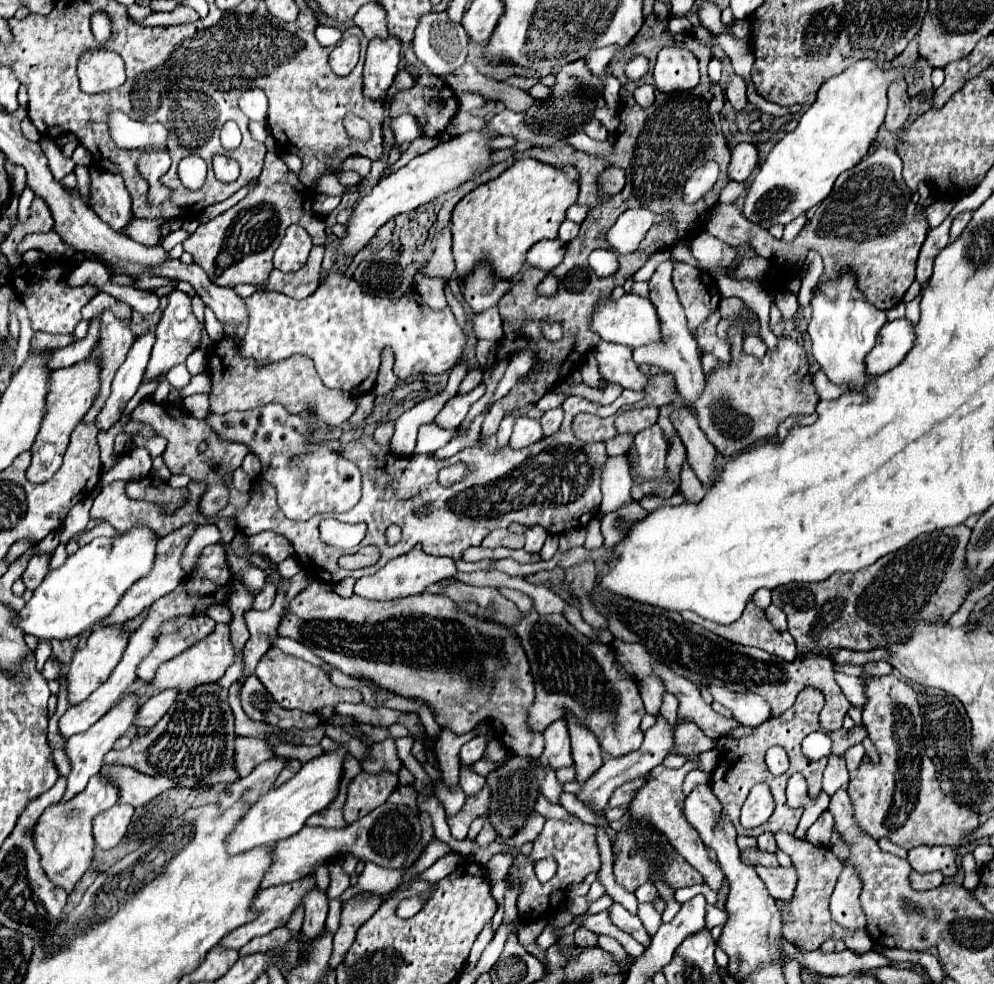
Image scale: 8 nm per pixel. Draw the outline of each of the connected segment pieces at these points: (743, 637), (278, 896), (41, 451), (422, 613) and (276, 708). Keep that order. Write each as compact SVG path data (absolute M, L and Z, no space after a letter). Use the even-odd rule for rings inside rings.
M749 602L747 608L743 610L741 618L729 626L719 626L715 622L707 622L701 616L697 616L695 612L681 612L681 616L689 622L695 622L695 624L735 642L735 644L763 648L765 652L771 652L773 656L779 656L781 660L791 662L797 656L793 636L789 632L777 632L765 618L765 612L755 608L753 602Z
M313 876L301 878L301 880L291 882L291 884L281 884L281 886L273 886L273 888L261 890L261 892L255 896L253 904L251 904L251 910L257 912L257 918L255 918L253 922L247 922L247 924L235 928L233 932L229 932L229 934L219 942L219 946L227 948L227 950L231 950L231 948L233 948L233 950L239 950L241 946L245 946L245 944L247 944L249 940L253 940L255 936L263 936L263 934L269 934L273 928L285 926L287 920L291 918L293 910L301 904L303 896L305 896L311 888L315 888L315 878L313 878Z
M81 360L75 366L55 370L51 374L47 386L47 410L43 416L43 424L39 434L31 446L31 464L27 468L27 480L33 484L47 482L61 466L65 448L69 444L69 436L73 428L83 420L85 412L91 408L95 396L99 394L99 362L97 360Z
M317 580L289 602L287 612L279 622L277 634L305 642L313 654L345 674L359 674L395 692L397 696L423 700L431 708L433 718L441 728L449 728L455 734L465 734L471 732L481 720L485 720L495 730L493 736L499 736L499 742L505 744L505 748L515 756L539 758L543 754L543 734L531 732L525 722L527 708L535 698L535 686L519 640L513 640L509 628L501 624L491 624L479 620L477 616L457 612L455 602L443 594L423 592L401 600L373 602L361 596L341 598L329 590L327 582ZM479 670L483 670L487 676L485 686L471 682L471 676Z
M251 674L243 682L241 702L245 714L251 720L267 722L281 730L291 730L291 728L311 730L321 724L321 720L317 720L317 714L305 714L301 710L283 710L279 704L275 704L275 700L269 696L269 692L263 688L263 684L255 674Z

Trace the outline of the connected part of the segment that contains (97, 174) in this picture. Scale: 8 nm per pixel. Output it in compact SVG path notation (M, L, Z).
M91 168L89 206L113 230L123 230L131 220L131 198L119 174Z

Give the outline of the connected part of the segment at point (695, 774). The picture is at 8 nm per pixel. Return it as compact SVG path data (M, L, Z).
M691 770L687 776L685 776L685 780L683 782L683 793L685 796L697 786L697 784L703 784L703 782L707 782L709 778L707 778L707 774L700 770Z

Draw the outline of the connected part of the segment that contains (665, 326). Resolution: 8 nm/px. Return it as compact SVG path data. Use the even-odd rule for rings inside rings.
M659 264L657 270L653 272L651 280L649 280L649 300L657 310L659 316L659 324L661 324L661 340L659 344L647 344L641 348L633 350L633 360L637 364L651 364L651 366L659 366L665 372L671 372L675 382L677 382L677 392L683 400L685 406L695 404L695 400L699 398L699 394L703 392L703 368L701 368L701 354L697 350L697 342L691 336L691 332L687 330L687 322L685 322L685 312L681 308L681 302L675 294L675 288L671 286L671 270L673 264Z

